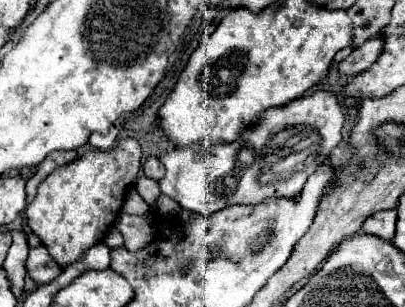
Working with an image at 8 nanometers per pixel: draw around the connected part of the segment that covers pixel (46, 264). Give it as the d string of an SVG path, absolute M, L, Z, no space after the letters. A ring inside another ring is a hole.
M36 246L28 254L26 270L38 284L48 284L62 272L62 266L58 266L58 262L50 258L50 252L46 250L46 246Z

